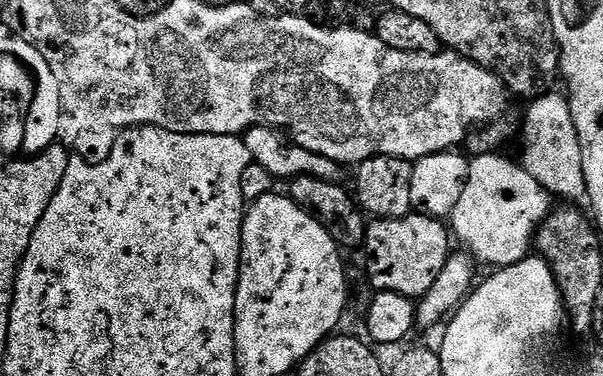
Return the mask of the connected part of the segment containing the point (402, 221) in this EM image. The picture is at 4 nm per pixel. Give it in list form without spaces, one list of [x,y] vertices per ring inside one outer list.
[[[419,212],[404,218],[369,221],[362,253],[368,257],[368,278],[373,291],[398,292],[413,300],[423,298],[430,288],[434,288],[434,280],[442,276],[442,268],[446,268],[450,257],[448,238],[450,242],[449,227],[441,219]]]

